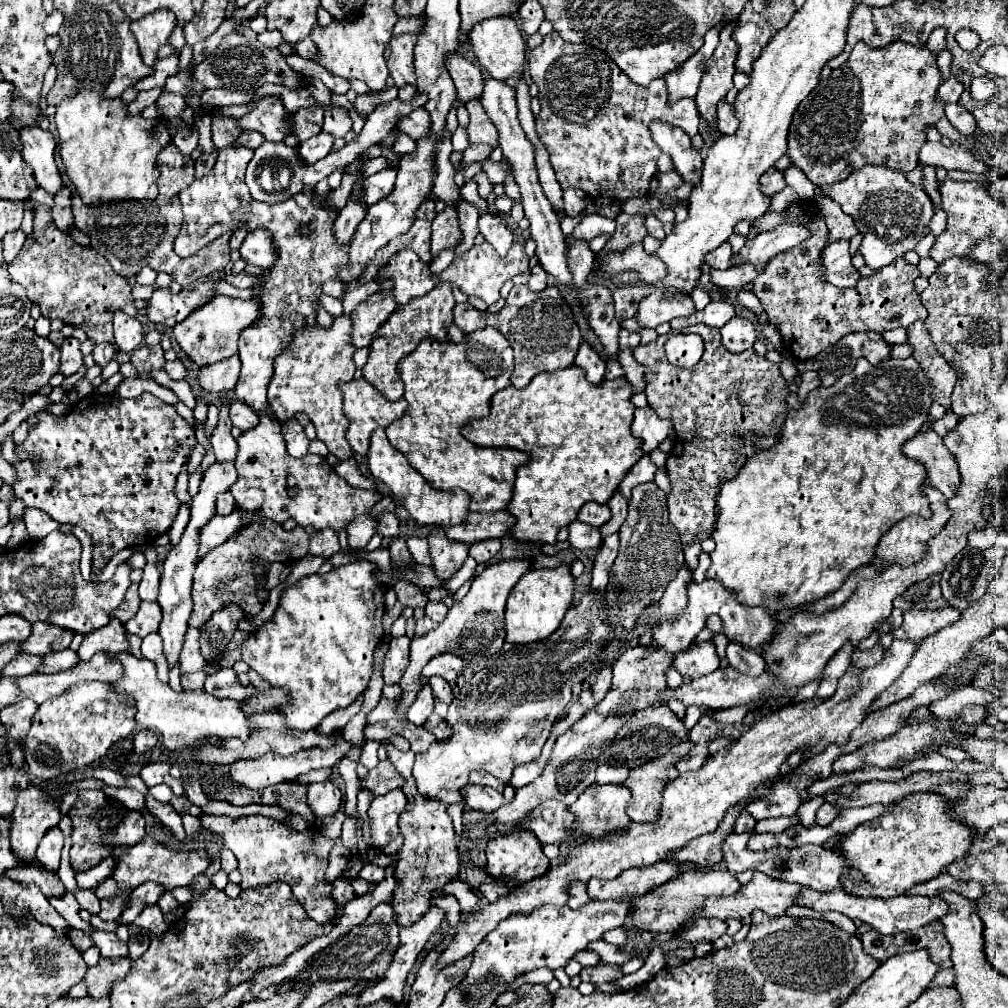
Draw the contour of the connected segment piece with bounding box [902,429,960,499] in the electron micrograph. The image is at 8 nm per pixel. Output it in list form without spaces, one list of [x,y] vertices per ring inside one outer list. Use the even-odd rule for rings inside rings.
[[[924,429],[916,433],[902,445],[902,453],[908,459],[920,461],[926,469],[926,481],[944,493],[946,499],[956,495],[960,485],[960,473],[956,469],[956,459],[944,447],[942,437],[938,437],[932,429]]]

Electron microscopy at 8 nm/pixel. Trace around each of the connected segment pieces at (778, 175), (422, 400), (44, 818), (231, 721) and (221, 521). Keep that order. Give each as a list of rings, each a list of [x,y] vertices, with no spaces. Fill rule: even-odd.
[[[768,169],[768,173],[764,173],[764,177],[760,177],[760,191],[766,195],[766,197],[772,197],[776,195],[778,191],[782,191],[786,187],[786,181],[784,181],[784,175],[782,171],[778,169]]]
[[[484,327],[474,333],[468,333],[462,343],[442,343],[436,339],[424,339],[410,355],[406,355],[398,363],[398,373],[404,381],[404,399],[408,401],[408,409],[404,417],[394,421],[388,429],[388,441],[406,455],[408,463],[424,475],[424,479],[436,489],[464,489],[470,497],[470,511],[502,511],[512,499],[512,485],[516,477],[516,469],[528,461],[526,453],[514,449],[494,449],[494,447],[478,447],[462,437],[460,429],[470,423],[472,413],[490,411],[490,399],[496,391],[510,387],[510,375],[514,369],[514,353],[508,339],[494,327]]]
[[[30,785],[24,793],[20,793],[16,809],[12,811],[10,849],[22,865],[34,861],[36,847],[44,833],[60,823],[62,815],[54,805],[56,801],[42,801],[46,795],[48,789]]]
[[[110,653],[110,659],[122,663],[124,675],[116,683],[112,683],[112,691],[118,695],[124,695],[126,699],[132,701],[134,697],[134,707],[136,707],[136,721],[142,729],[152,729],[162,735],[162,741],[166,749],[176,751],[182,747],[192,747],[198,741],[218,737],[218,739],[228,739],[228,737],[238,737],[246,739],[250,731],[250,721],[242,713],[240,703],[232,699],[216,699],[208,693],[176,693],[170,689],[170,685],[162,683],[156,677],[156,665],[148,659],[138,659],[128,653]]]
[[[238,509],[232,511],[228,517],[212,517],[202,529],[200,529],[200,541],[198,541],[198,559],[200,561],[210,549],[214,549],[216,545],[222,545],[224,541],[228,541],[232,537],[232,533],[236,533],[236,529],[240,527],[240,521],[244,521],[244,513],[240,513]]]

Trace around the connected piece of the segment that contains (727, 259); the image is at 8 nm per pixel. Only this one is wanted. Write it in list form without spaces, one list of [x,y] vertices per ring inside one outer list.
[[[724,243],[724,245],[720,245],[720,249],[708,253],[706,263],[714,269],[730,269],[732,267],[732,247],[730,247],[730,243]]]

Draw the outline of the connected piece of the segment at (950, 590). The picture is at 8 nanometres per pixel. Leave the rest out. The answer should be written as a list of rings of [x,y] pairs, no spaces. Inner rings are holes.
[[[998,545],[990,547],[990,549],[984,549],[984,551],[972,549],[972,547],[966,547],[964,551],[960,551],[956,555],[956,559],[952,563],[948,563],[944,573],[940,575],[942,577],[942,581],[940,581],[942,595],[950,603],[950,607],[954,607],[958,611],[964,611],[970,605],[974,605],[976,601],[984,599],[984,595],[988,595],[988,587],[990,587],[992,579],[998,573],[998,567],[1002,567],[1004,553],[1006,551],[1002,547],[998,547]]]

